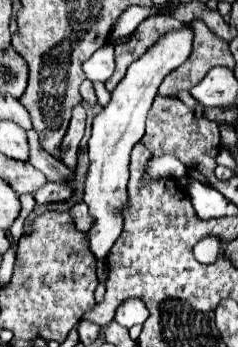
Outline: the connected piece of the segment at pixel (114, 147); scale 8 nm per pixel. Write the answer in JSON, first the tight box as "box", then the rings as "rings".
{"box":[84,24,192,260],"rings":[[[188,24],[178,30],[166,32],[162,38],[158,38],[158,42],[150,50],[146,50],[146,54],[142,54],[136,62],[130,64],[126,76],[112,90],[108,106],[104,106],[102,112],[96,114],[94,118],[92,136],[88,140],[90,170],[84,186],[84,202],[88,204],[90,214],[96,218],[96,224],[88,230],[88,242],[92,254],[98,260],[106,258],[106,254],[122,234],[124,226],[122,210],[128,200],[126,184],[128,184],[130,152],[134,144],[144,136],[144,120],[154,102],[154,96],[158,94],[158,86],[172,70],[176,70],[190,56],[190,52],[192,52],[192,28]]]}

